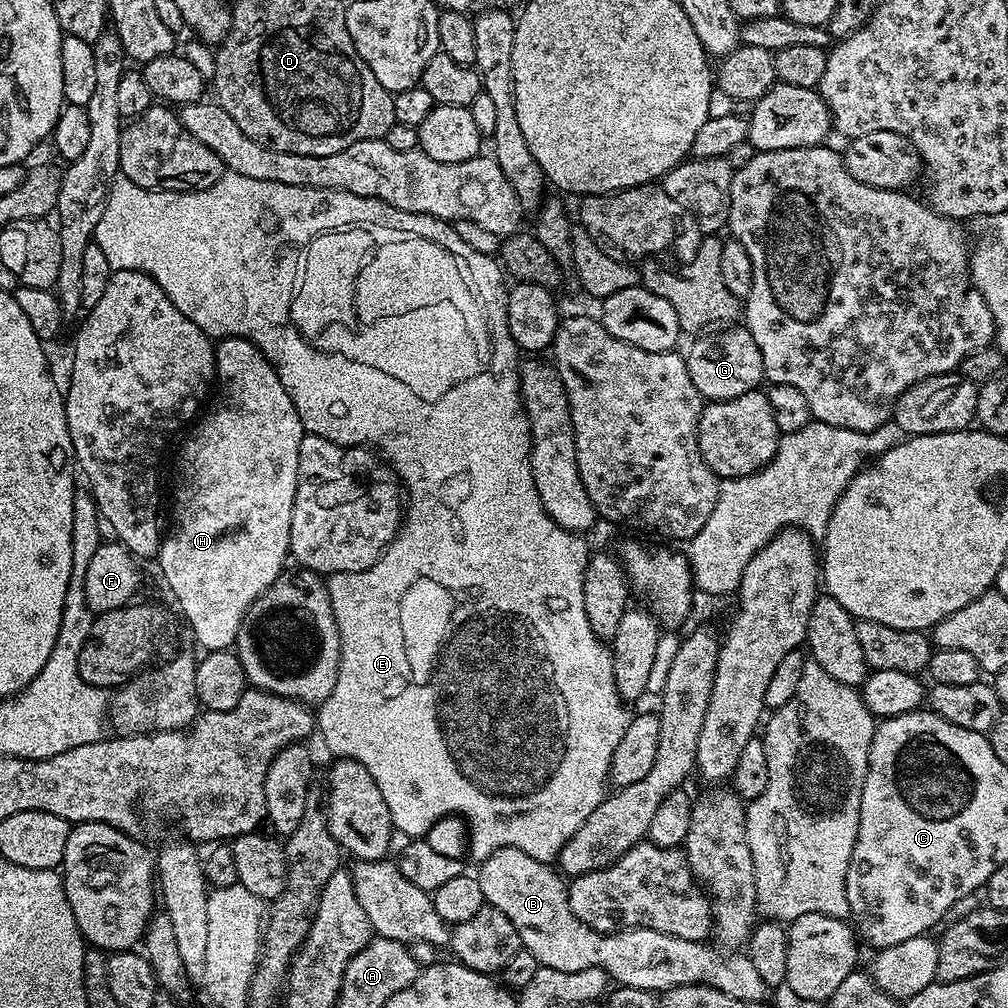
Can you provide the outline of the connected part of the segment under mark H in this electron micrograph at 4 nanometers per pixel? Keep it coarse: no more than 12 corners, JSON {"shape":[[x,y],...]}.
{"shape":[[225,336],[160,572],[204,652],[285,571],[306,434]]}

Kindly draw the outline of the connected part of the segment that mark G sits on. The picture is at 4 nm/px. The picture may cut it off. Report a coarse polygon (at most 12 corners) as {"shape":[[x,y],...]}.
{"shape":[[728,326],[686,352],[705,401],[765,383],[762,350]]}

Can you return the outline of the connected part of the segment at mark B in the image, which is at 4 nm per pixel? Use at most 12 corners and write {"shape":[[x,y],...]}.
{"shape":[[517,848],[482,861],[485,905],[541,968],[653,994],[765,999],[747,954],[649,928],[595,932],[565,877]]}

